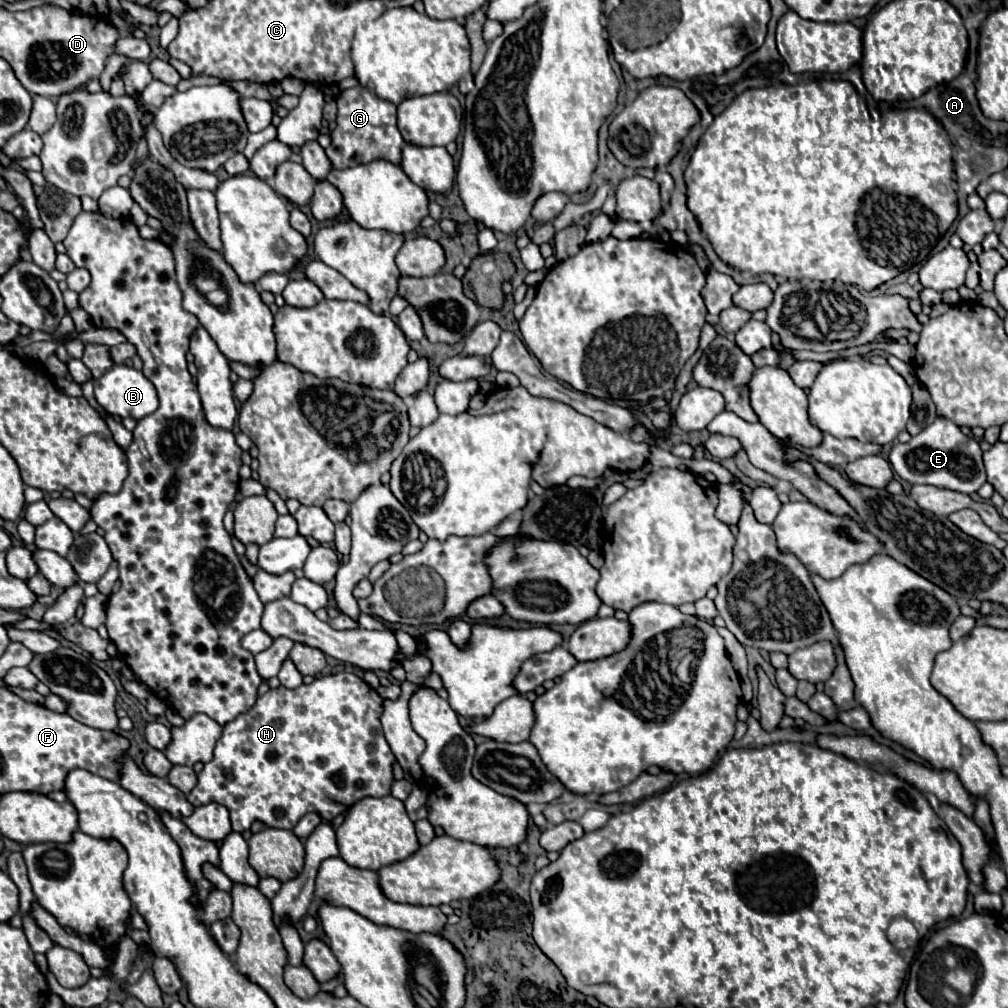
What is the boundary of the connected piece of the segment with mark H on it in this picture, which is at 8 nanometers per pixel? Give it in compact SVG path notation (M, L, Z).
M354 673L324 675L296 689L270 689L248 713L224 725L212 761L198 773L198 785L186 799L194 807L208 803L224 805L230 811L232 829L242 833L250 829L254 821L262 821L266 827L292 831L306 813L318 813L322 819L332 821L348 813L362 797L386 797L394 783L392 765L396 757L392 757L388 741L384 733L380 733L380 705L384 705L384 699Z

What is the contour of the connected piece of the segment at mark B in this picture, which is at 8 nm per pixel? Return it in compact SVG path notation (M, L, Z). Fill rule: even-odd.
M114 365L106 375L94 379L96 401L112 415L144 419L158 409L154 385L142 371L126 365Z

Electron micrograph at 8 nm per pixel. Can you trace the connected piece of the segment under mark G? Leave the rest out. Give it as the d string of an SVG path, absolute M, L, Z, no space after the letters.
M362 85L346 89L338 95L338 119L336 129L332 131L332 145L326 149L334 169L348 169L362 163L370 163L374 159L386 159L392 163L400 163L400 151L404 139L396 125L396 105L392 101L380 99L372 95Z

